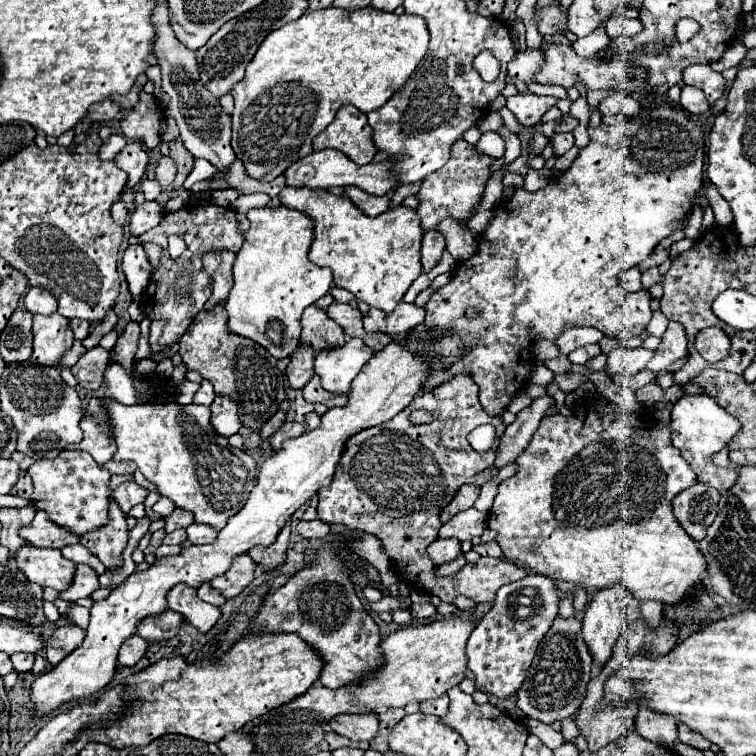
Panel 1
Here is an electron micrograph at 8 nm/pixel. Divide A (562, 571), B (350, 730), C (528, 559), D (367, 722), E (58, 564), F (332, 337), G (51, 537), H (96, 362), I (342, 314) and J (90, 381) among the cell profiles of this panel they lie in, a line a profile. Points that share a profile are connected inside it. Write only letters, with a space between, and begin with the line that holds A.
A C
B D
E
F
G
H J
I

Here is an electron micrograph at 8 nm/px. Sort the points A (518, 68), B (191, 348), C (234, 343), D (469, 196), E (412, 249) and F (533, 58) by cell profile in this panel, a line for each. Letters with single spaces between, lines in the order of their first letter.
A F
B C
D
E

